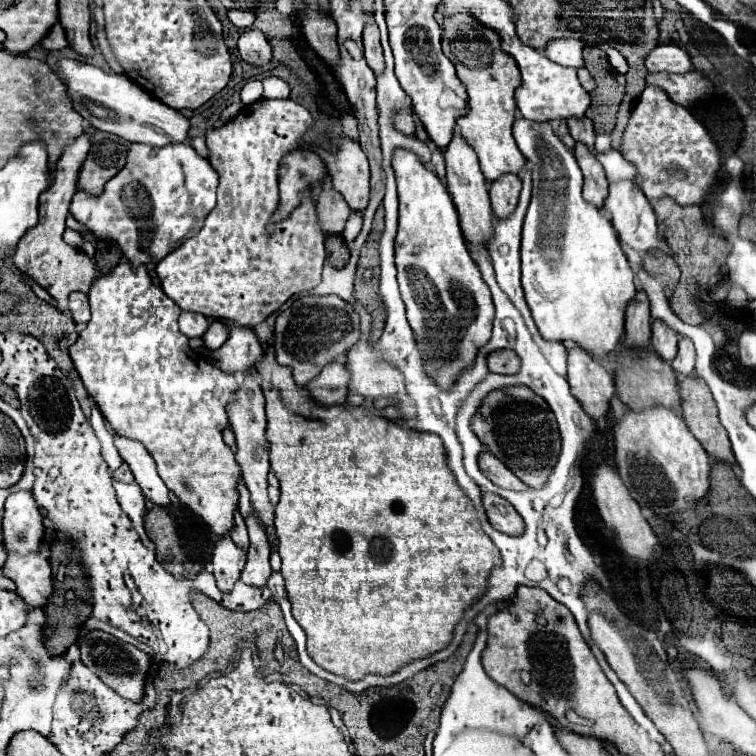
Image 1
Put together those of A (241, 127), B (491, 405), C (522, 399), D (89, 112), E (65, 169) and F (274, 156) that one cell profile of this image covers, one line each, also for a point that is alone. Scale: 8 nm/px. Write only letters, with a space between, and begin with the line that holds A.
A F
B C
D
E

